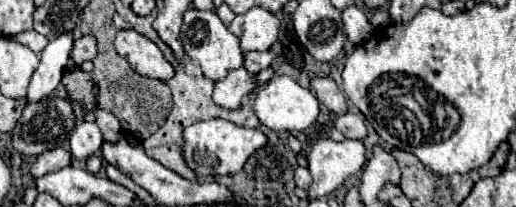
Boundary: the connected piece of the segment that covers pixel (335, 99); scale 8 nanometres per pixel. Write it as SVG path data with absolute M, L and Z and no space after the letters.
M314 78L312 88L316 98L334 114L344 114L346 112L346 96L340 92L334 80L330 78Z

